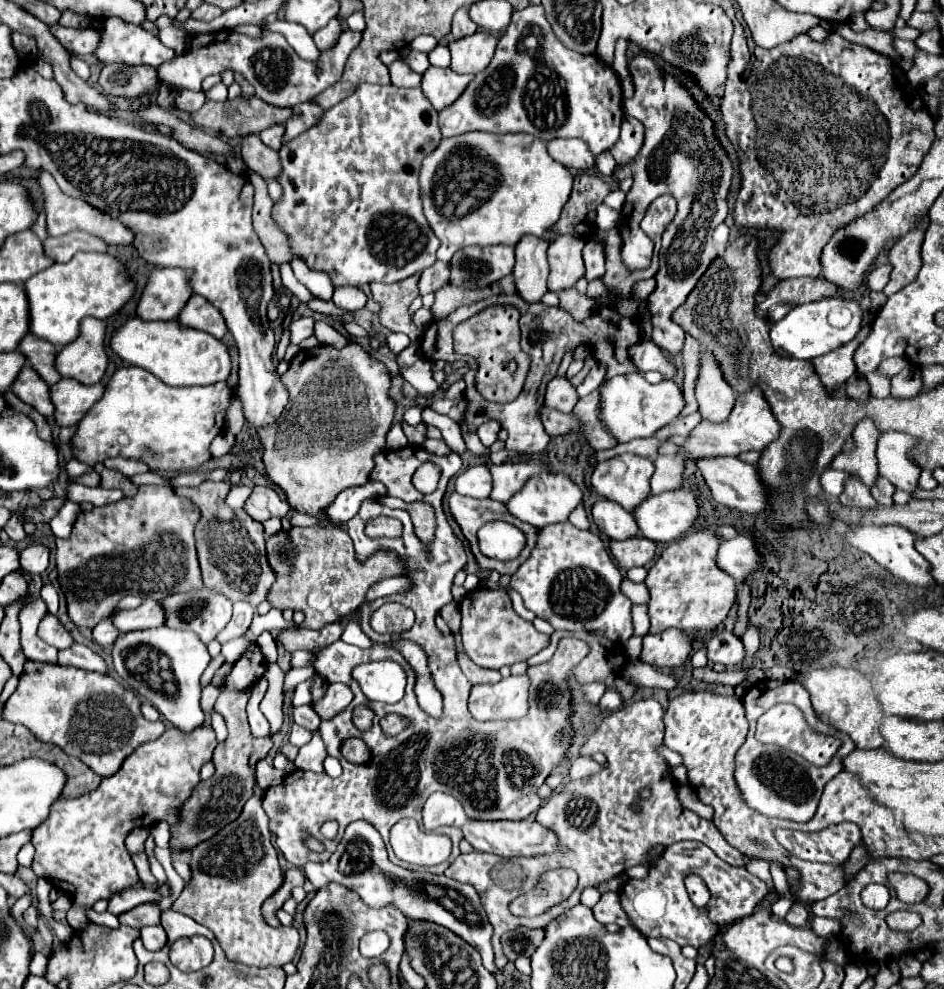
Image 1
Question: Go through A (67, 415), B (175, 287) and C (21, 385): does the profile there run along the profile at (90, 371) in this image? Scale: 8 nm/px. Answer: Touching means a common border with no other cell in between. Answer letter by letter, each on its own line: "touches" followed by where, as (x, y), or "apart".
A: touches (80, 381)
B: apart
C: apart

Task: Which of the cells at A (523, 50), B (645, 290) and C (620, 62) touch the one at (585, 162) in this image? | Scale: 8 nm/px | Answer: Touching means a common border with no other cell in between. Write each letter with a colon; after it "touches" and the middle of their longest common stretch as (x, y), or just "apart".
A: touches (576, 138)
B: apart
C: apart

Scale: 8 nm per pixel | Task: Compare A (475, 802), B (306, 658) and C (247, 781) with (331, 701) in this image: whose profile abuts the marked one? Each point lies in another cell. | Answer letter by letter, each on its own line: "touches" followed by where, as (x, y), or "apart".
A: touches (347, 704)
B: apart
C: apart

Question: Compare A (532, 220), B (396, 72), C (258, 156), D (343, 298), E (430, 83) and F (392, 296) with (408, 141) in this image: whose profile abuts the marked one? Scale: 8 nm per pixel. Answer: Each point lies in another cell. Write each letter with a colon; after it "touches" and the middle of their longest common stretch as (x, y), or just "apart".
A: touches (422, 203)
B: touches (403, 86)
C: touches (280, 165)
D: touches (348, 285)
E: touches (427, 100)
F: touches (395, 282)

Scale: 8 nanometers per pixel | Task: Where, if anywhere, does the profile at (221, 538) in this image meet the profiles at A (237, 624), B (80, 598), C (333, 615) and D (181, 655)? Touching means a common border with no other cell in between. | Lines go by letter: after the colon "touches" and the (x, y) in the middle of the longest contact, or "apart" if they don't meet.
A: touches (244, 601)
B: touches (194, 531)
C: touches (270, 566)
D: apart

